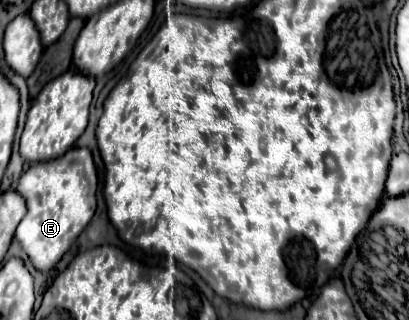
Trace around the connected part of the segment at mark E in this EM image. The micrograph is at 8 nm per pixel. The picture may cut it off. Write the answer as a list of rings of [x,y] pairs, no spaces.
[[[70,149],[60,159],[34,163],[18,181],[16,191],[26,199],[28,213],[16,229],[16,239],[32,265],[48,273],[72,247],[96,211],[96,167],[90,149]]]

